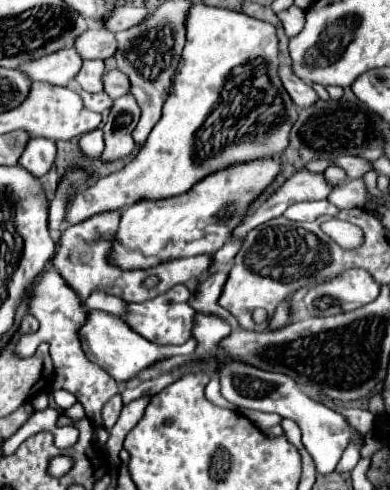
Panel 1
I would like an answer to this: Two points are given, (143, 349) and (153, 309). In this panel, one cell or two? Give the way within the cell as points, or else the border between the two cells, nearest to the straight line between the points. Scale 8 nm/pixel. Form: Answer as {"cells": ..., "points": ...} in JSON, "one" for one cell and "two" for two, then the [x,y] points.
{"cells":"two","points":[[123,319],[125,324],[128,324],[129,328],[133,329],[133,332],[137,332],[137,334],[146,338],[149,342],[173,345]]}

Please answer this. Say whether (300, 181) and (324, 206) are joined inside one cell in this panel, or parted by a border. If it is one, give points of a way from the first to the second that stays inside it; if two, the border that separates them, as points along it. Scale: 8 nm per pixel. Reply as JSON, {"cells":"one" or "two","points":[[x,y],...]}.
{"cells":"two","points":[[283,215],[285,213],[285,210],[287,210],[287,208],[289,208],[291,204],[296,204],[297,202],[304,201],[327,199]]}

